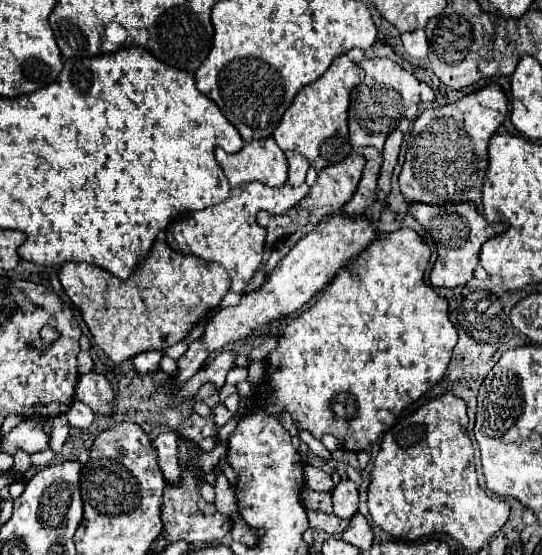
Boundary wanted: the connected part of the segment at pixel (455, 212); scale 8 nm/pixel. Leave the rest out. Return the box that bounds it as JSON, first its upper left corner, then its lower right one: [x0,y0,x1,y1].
[408,202,506,288]

